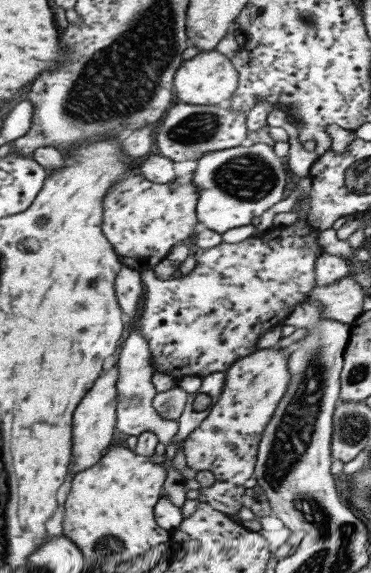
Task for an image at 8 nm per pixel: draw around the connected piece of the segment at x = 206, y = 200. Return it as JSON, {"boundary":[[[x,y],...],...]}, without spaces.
{"boundary":[[[244,143],[234,148],[206,152],[196,158],[192,183],[196,185],[195,221],[222,234],[230,228],[248,226],[252,218],[282,200],[286,184],[285,164],[267,144]]]}

